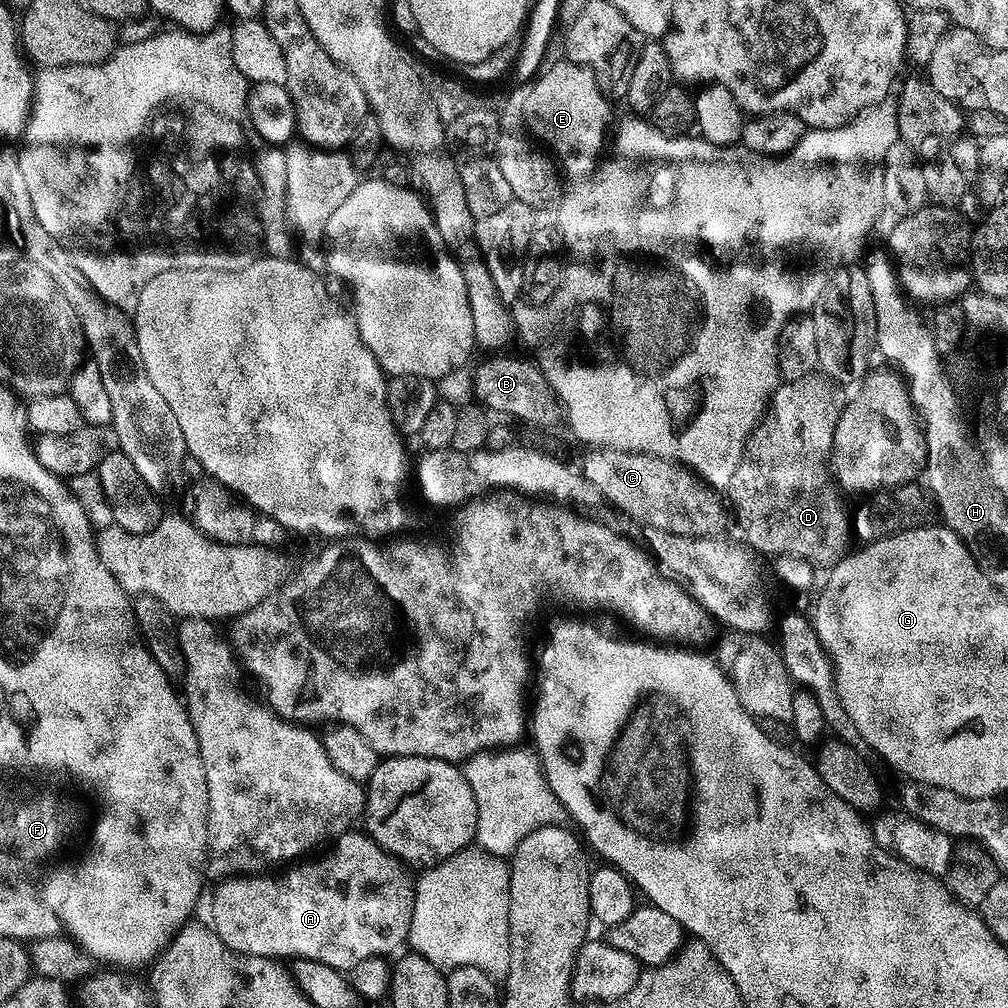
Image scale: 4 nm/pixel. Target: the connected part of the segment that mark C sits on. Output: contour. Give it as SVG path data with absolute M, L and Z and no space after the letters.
M597 448L589 453L584 460L583 479L640 526L675 536L719 537L724 523L727 520L729 523L730 516L721 493L687 464L667 460L664 456L619 452L613 448Z

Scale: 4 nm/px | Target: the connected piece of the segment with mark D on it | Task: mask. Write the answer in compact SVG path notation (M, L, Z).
M823 374L784 380L769 400L756 429L744 443L744 453L738 462L738 470L734 470L734 478L730 478L726 496L729 496L727 499L734 513L734 524L736 520L744 535L741 536L743 543L761 557L775 558L782 554L794 554L794 558L806 558L806 562L813 566L831 566L848 555L848 539L854 536L854 524L848 521L848 508L843 500L845 497L830 467L834 430L846 403L844 392L841 385Z

